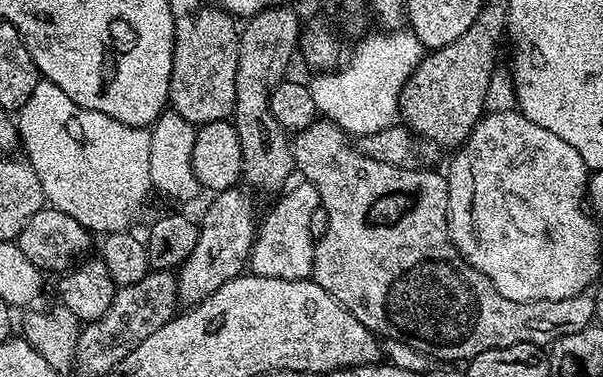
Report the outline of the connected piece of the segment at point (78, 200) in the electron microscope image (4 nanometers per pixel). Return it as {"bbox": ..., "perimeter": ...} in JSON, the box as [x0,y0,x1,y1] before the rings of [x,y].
{"bbox":[16,81,152,233],"perimeter":[[[39,81],[32,97],[28,97],[17,111],[16,126],[21,150],[26,150],[25,158],[36,169],[49,206],[76,217],[76,221],[92,233],[124,231],[131,226],[129,223],[137,217],[146,194],[152,191],[148,169],[150,132],[147,128],[126,125],[104,112],[81,107],[64,93],[64,89],[45,81]]]}

